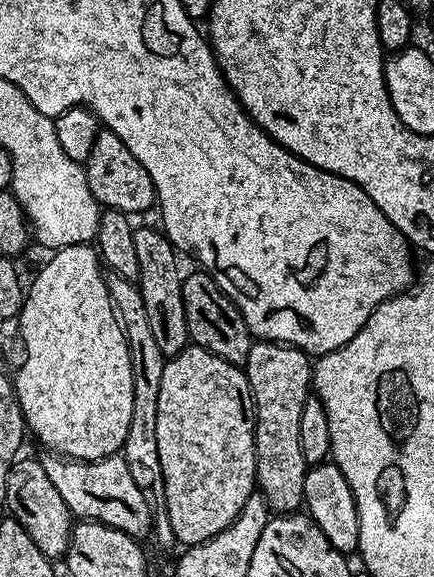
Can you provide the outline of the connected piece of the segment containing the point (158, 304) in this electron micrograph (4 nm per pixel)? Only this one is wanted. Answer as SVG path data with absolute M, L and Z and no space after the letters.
M136 228L133 247L137 251L137 282L141 299L144 300L146 318L149 319L153 338L166 358L177 356L191 341L189 327L185 323L185 303L183 302L183 277L179 273L177 250L166 233L155 229Z

